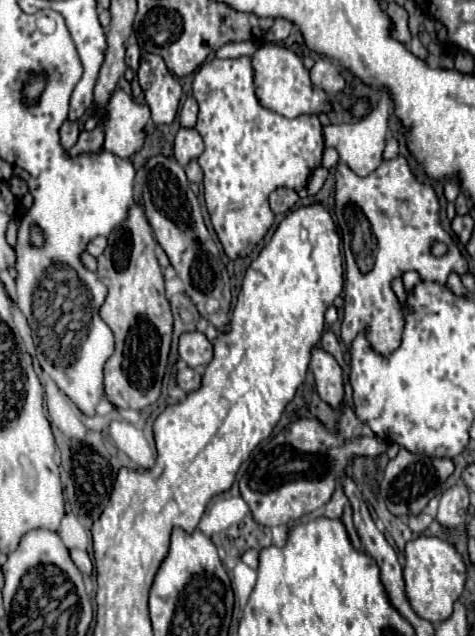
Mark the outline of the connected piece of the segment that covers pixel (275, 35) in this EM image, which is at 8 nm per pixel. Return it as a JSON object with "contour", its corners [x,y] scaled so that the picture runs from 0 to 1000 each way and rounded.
{"contour":[[[579,28],[579,38],[571,41],[566,53],[562,53],[562,63],[566,66],[596,66],[617,47],[617,35],[600,31],[600,28]]]}

